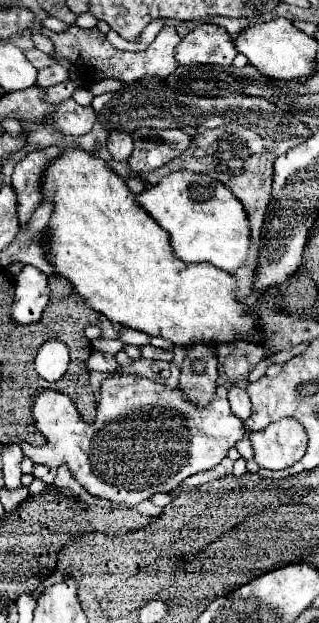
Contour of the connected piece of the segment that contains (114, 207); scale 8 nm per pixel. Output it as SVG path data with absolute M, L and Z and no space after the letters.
M67 147L61 151L59 157L55 157L47 169L43 171L43 177L41 177L41 193L43 193L43 199L41 201L51 201L53 203L53 213L51 213L51 219L47 223L47 235L49 239L45 241L45 247L43 247L43 257L45 261L53 267L53 273L57 277L63 277L71 283L73 291L77 295L81 295L81 299L95 311L99 311L101 315L105 315L109 321L113 323L119 323L119 325L125 325L125 327L131 327L131 329L137 329L137 331L143 331L151 337L157 337L161 335L163 339L169 339L175 347L189 347L195 339L199 341L205 341L205 343L227 343L227 341L237 341L237 339L247 339L249 335L259 335L261 331L257 329L257 319L247 315L245 313L245 303L241 303L237 297L235 297L235 279L233 275L213 267L211 263L197 263L197 265L185 265L183 261L179 261L175 255L173 255L173 249L171 249L171 243L169 243L169 237L167 233L153 221L153 217L147 217L147 213L135 203L135 195L129 191L129 187L125 185L125 181L99 157L87 153L85 149L79 149L79 147Z

